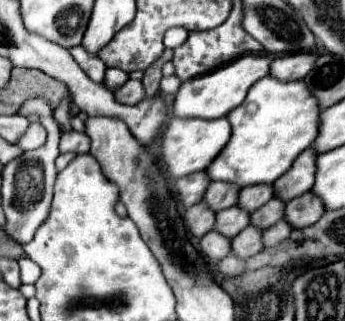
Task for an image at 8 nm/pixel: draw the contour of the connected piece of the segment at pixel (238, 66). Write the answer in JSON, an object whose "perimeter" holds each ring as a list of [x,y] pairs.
{"perimeter":[[[247,53],[247,55],[231,61],[225,67],[219,67],[211,73],[191,79],[191,81],[185,81],[175,95],[173,113],[177,117],[205,117],[205,119],[225,117],[231,109],[235,109],[243,103],[243,99],[253,83],[257,83],[261,77],[269,75],[269,65],[273,59],[275,59],[275,55],[269,55],[269,53],[251,53],[251,55]]]}

